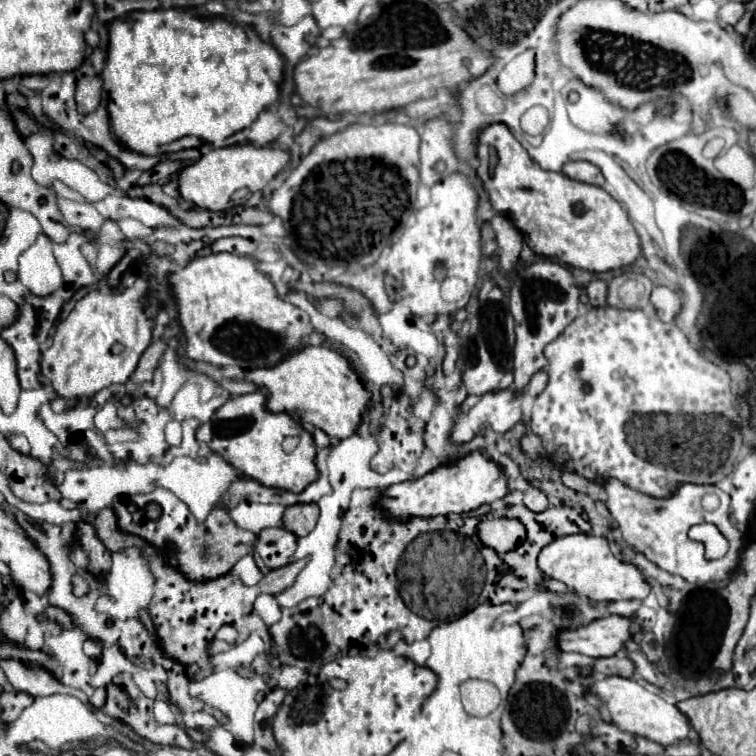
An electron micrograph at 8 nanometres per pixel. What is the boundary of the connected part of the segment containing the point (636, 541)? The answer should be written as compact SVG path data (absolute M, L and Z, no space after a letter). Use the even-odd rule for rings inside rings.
M609 478L603 482L603 488L607 492L605 506L613 520L617 522L617 528L621 532L621 538L625 544L633 546L637 552L641 552L647 560L657 564L661 570L667 570L669 574L681 576L687 582L719 582L729 578L729 574L735 572L737 560L739 560L739 550L743 544L743 536L733 528L729 522L729 496L721 492L713 484L679 484L675 492L667 498L653 498L649 494L643 494L639 490L629 488L627 484ZM707 492L715 492L721 498L721 504L717 510L707 512L701 506L701 498ZM701 522L711 522L715 524L721 534L729 540L729 552L721 560L707 560L703 556L703 546L699 542L693 542L687 538L687 532L693 524Z

